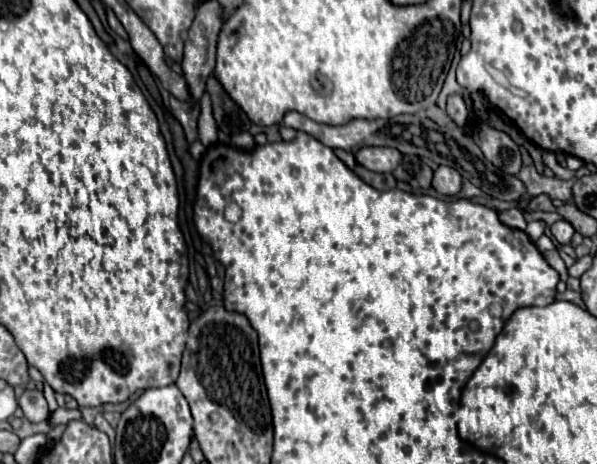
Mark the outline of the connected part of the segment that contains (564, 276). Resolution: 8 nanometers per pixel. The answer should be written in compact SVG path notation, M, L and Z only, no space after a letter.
M556 250L546 251L543 253L548 264L553 267L560 275L562 281L567 281L569 278L568 269Z

